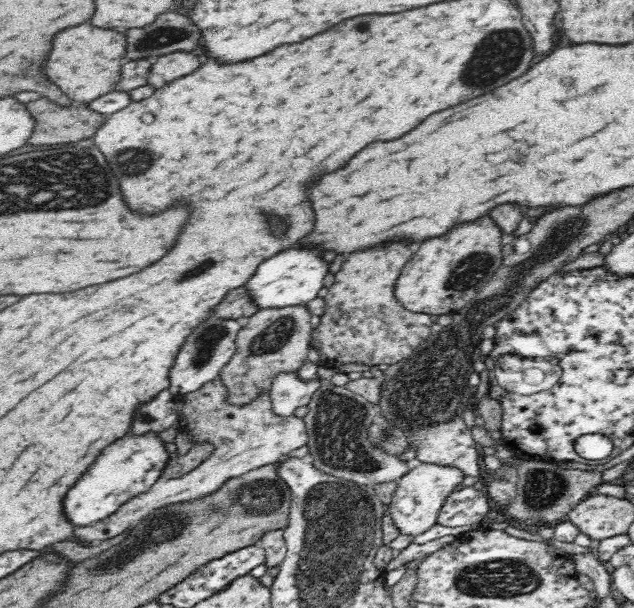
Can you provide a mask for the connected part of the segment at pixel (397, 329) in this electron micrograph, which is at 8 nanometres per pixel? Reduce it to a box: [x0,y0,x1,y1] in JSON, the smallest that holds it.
[315,240,435,368]

